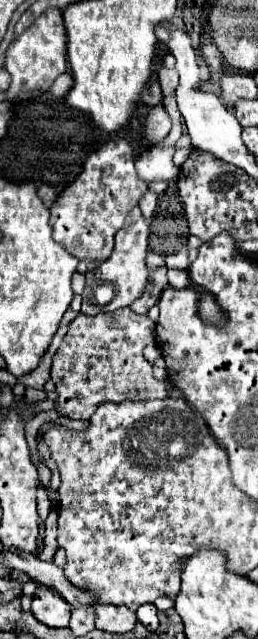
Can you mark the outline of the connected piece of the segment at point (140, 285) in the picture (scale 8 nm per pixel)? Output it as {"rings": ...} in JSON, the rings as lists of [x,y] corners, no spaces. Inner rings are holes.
{"rings":[[[134,208],[128,216],[126,216],[126,222],[122,226],[122,230],[118,230],[116,238],[114,238],[114,250],[112,250],[112,256],[102,262],[96,270],[88,272],[88,278],[90,278],[90,288],[82,294],[84,296],[84,302],[82,302],[82,312],[84,314],[90,314],[90,316],[96,316],[96,314],[102,314],[102,312],[114,312],[122,306],[130,306],[144,290],[146,286],[146,280],[148,280],[148,268],[146,268],[146,250],[148,250],[148,224],[140,212],[140,208]],[[96,284],[112,284],[114,286],[114,300],[108,302],[106,306],[100,306],[94,302],[94,296],[92,296],[92,290],[96,288]]]}

